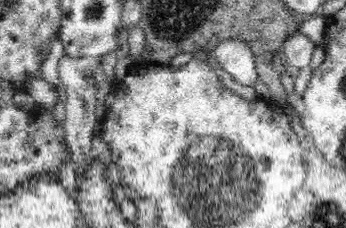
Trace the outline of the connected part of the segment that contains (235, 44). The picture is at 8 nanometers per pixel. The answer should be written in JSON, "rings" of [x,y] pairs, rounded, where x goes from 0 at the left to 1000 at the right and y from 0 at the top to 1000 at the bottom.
{"rings":[[[691,171],[685,180],[650,180],[621,215],[624,268],[650,320],[708,382],[728,382],[746,351],[746,307],[740,303],[734,232],[711,184]]]}

